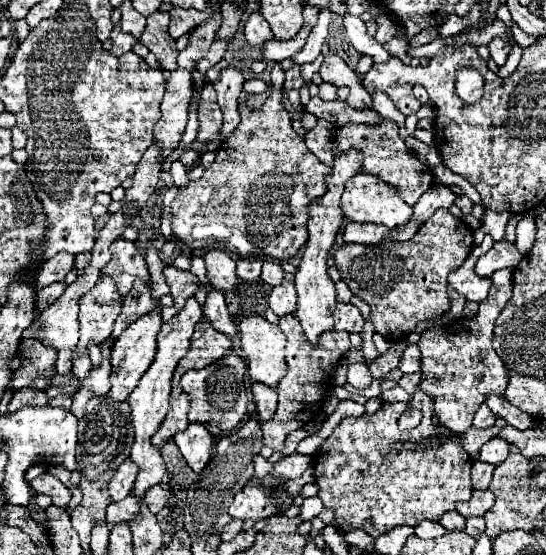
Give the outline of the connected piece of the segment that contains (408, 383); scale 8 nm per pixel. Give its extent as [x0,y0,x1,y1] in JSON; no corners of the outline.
[398,372,422,392]

